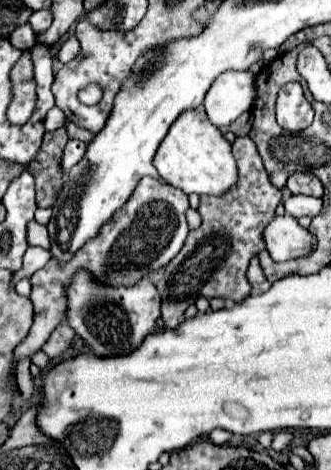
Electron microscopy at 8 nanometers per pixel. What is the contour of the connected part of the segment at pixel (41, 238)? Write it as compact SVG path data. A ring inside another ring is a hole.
M31 221L27 225L27 243L29 245L39 245L43 249L49 249L51 243L49 243L49 235L47 235L47 227L45 225L39 225L37 221Z

